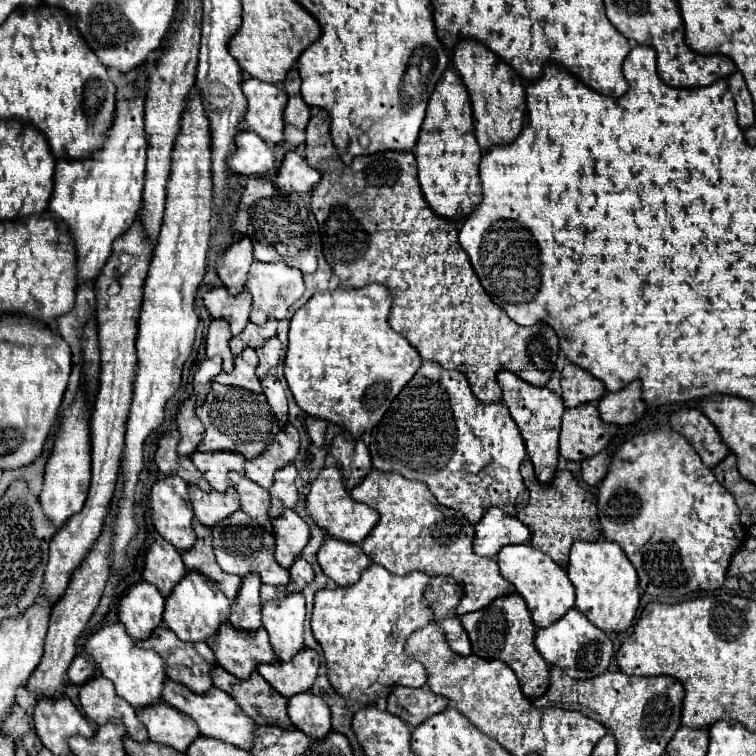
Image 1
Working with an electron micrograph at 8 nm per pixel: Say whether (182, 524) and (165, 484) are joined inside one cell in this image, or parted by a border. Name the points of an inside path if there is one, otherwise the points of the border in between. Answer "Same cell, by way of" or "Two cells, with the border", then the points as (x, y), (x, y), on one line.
Same cell, by way of (173, 504)

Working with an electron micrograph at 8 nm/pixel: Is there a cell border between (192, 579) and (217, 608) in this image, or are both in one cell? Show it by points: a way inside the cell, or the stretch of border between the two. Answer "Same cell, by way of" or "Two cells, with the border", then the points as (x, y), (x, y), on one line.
Same cell, by way of (198, 585)

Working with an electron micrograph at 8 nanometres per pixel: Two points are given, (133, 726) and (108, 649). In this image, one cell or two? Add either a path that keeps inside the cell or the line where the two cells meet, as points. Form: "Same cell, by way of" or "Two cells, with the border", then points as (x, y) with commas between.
Two cells, with the border (98, 673), (101, 673), (106, 679), (114, 683), (116, 693), (137, 710)

